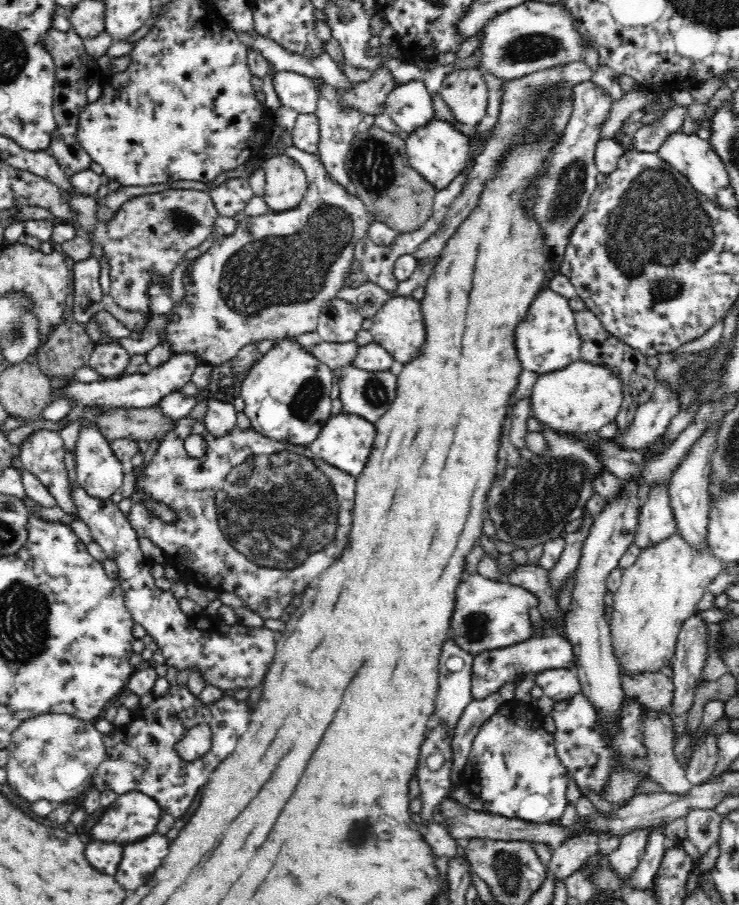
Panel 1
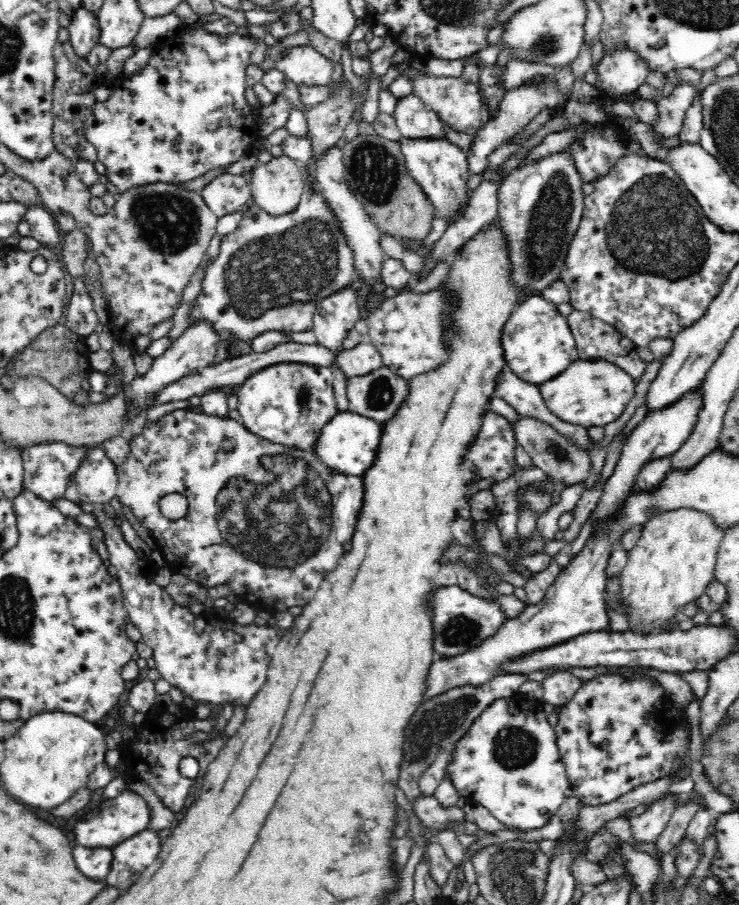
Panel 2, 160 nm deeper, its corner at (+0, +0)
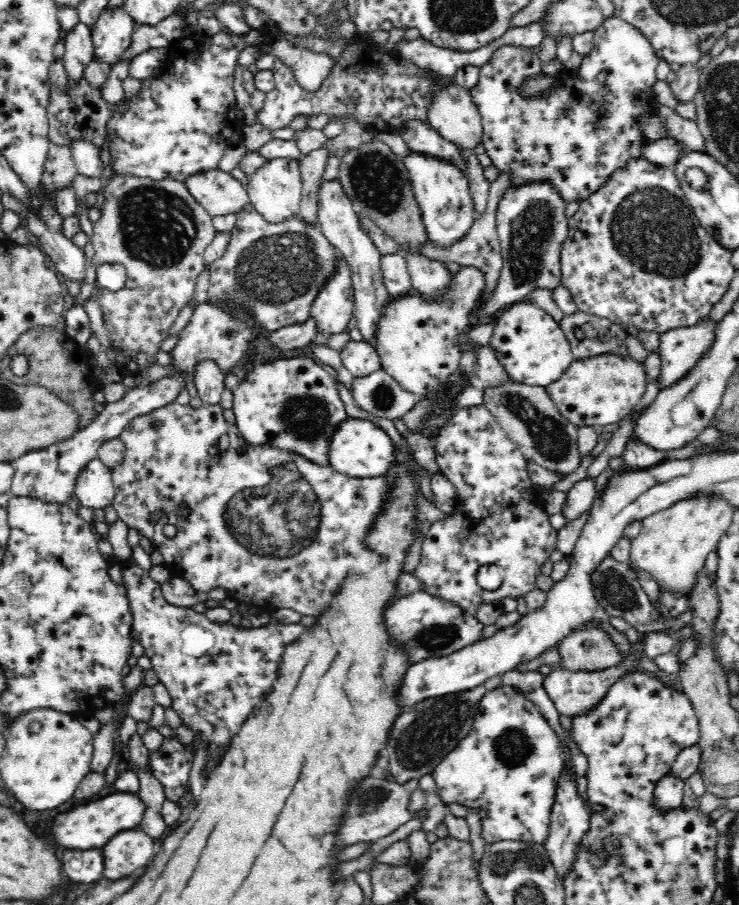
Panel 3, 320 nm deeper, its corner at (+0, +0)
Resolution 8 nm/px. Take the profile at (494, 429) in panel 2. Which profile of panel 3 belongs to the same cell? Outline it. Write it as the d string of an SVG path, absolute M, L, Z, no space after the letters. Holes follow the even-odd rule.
M478 405L458 410L442 433L436 440L435 460L439 472L446 475L458 489L460 506L446 520L438 520L430 526L422 541L420 564L413 573L424 581L424 591L436 593L476 614L480 604L499 605L500 600L508 596L516 600L536 587L536 578L541 574L540 567L552 551L557 550L557 530L551 526L549 515L536 502L540 489L531 483L526 470L527 460L516 444L507 438L507 432L504 432L488 408ZM488 564L497 566L501 578L501 585L492 591L480 587L475 577L478 570Z

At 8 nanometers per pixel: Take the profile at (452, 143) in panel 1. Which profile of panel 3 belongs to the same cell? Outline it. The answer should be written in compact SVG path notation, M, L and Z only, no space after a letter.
M412 150L404 156L403 163L408 170L414 196L422 209L428 238L438 245L449 245L462 238L477 216L465 170L446 157Z

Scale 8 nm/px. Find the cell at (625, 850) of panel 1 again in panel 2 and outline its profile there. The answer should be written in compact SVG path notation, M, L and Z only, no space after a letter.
M668 794L656 799L641 815L629 820L632 840L638 846L654 844L657 841L660 833L666 828L670 815L674 812L674 803L674 795Z

